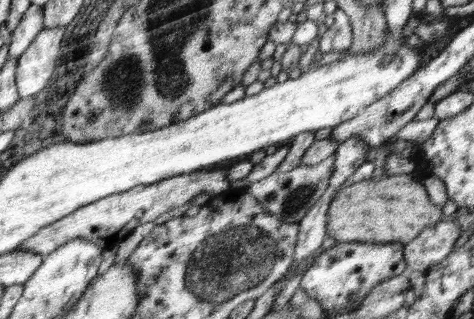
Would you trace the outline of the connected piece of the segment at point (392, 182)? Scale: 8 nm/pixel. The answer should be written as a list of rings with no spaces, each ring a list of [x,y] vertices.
[[[412,173],[384,176],[381,180],[372,177],[345,187],[331,200],[330,222],[327,226],[329,236],[337,242],[404,242],[408,244],[420,236],[422,230],[438,224],[442,218],[440,205],[428,202],[428,194],[422,181],[412,182]]]

